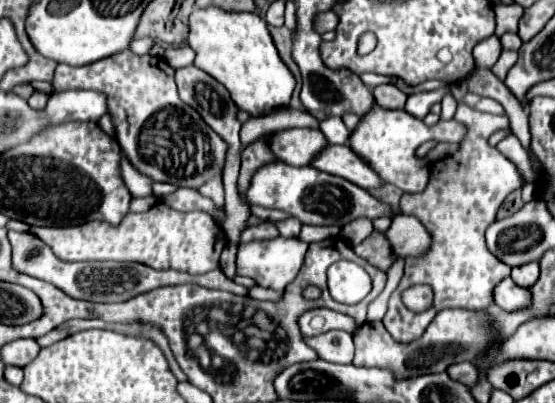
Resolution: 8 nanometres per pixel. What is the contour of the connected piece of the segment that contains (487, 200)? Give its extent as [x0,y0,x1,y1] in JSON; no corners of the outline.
[384,83,524,343]

